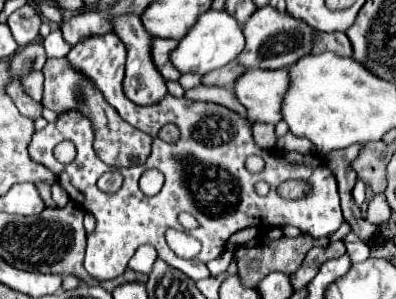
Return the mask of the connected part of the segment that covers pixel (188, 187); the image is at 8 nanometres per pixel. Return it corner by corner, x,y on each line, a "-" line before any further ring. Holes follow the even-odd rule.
114,32
92,36
80,42
68,52
66,58
72,64
72,68
76,68
80,74
86,74
86,78
94,82
94,86
104,94
106,102
114,106
116,112
128,124
132,124
134,128
140,128
142,132
148,132
154,138
152,154
146,160
146,164
120,168
124,176
122,190
116,194
106,194
96,186
96,182
104,172
110,170
110,166
96,158
96,152
92,148
94,128
88,116
82,116
82,112
62,112
58,114
56,122
46,124
44,130
32,136
32,142
28,146
30,156
36,162
50,168
56,174
58,184
68,192
70,200
82,204
82,208
94,214
96,218
96,230
88,236
88,248
86,248
86,260
84,260
84,268
92,278
112,280
120,276
126,270
128,260
134,256
138,246
150,244
158,250
158,256
168,266
184,272
192,280
200,280
200,278
210,276
206,264
214,260
216,256
220,256
224,252
228,238
242,228
296,226
300,228
302,234
308,234
312,238
324,238
324,236
334,234
346,222
342,208
340,208
338,182
332,170
326,166
326,162
320,156
314,156
314,154
302,156
302,154
286,154
286,152
270,156
254,142
248,120
218,104
192,102
188,98
174,98
170,94
160,104
154,104
154,106
138,106
130,102
122,90
124,68
126,68
126,48
-
168,122
176,124
182,132
182,138
176,146
170,146
158,140
158,130
-
64,140
70,140
76,146
76,158
70,164
60,164
54,158
56,144
-
250,154
260,154
264,158
266,166
262,172
252,174
246,170
246,158
-
150,168
160,170
166,182
160,194
148,198
142,194
138,180
142,172
-
258,180
264,180
270,184
270,194
264,198
260,198
254,192
254,184
-
286,180
304,180
310,186
308,194
298,200
282,198
276,190
-
180,212
192,214
198,220
198,228
184,230
182,224
178,222
-
168,228
184,230
196,240
200,240
202,242
200,254
190,260
178,258
166,246
164,234

